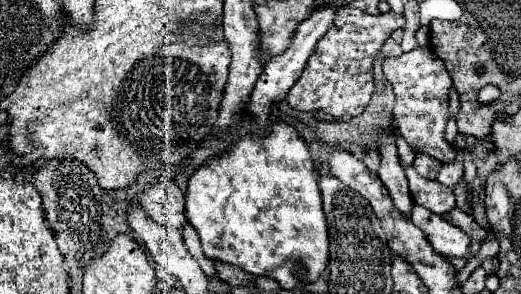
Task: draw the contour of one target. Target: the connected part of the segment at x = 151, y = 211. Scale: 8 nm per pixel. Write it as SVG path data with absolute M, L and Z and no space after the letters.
M151 182L151 186L145 188L141 196L141 206L147 212L147 218L151 218L155 224L171 226L181 230L187 222L185 218L185 196L177 188L175 182Z

